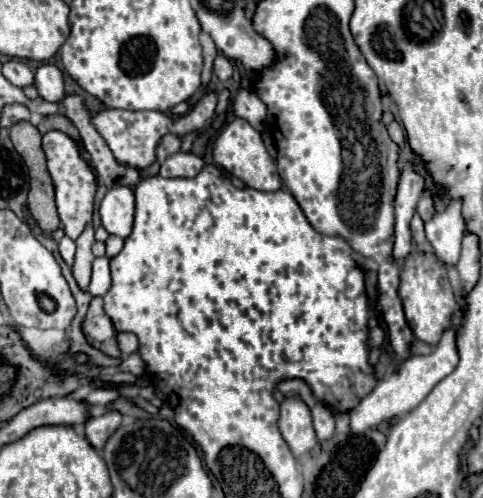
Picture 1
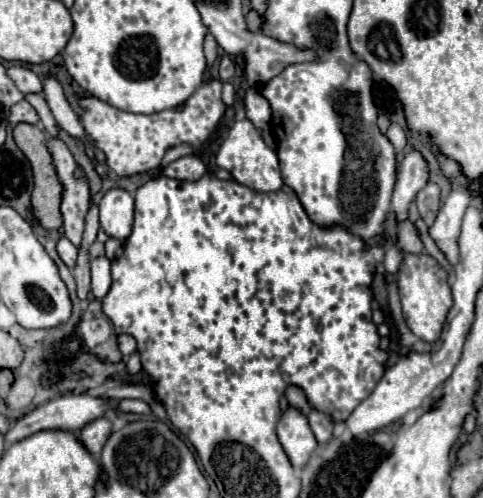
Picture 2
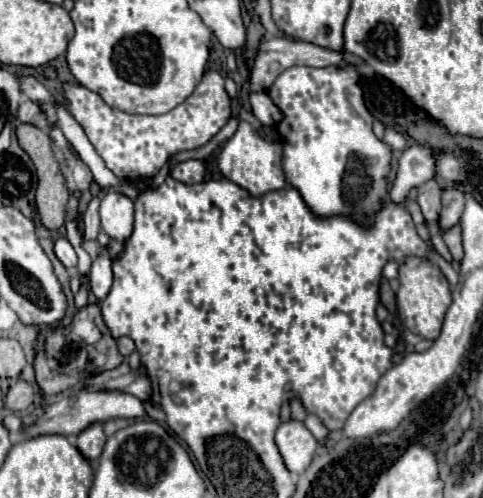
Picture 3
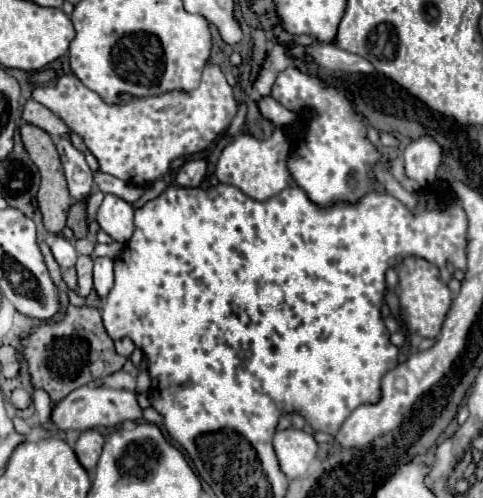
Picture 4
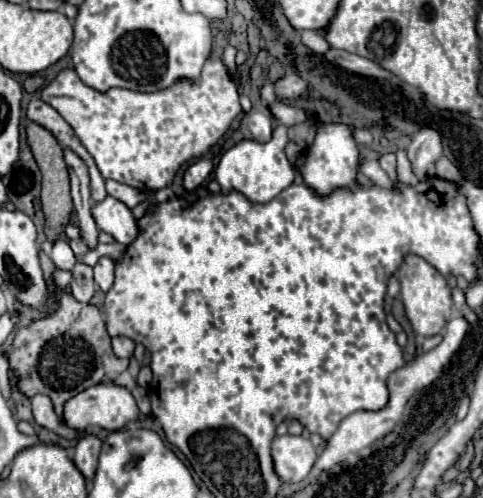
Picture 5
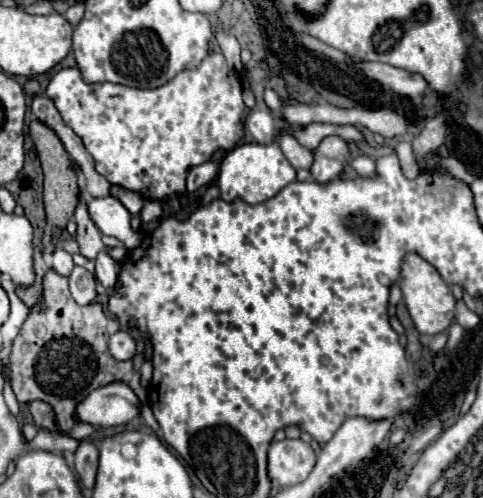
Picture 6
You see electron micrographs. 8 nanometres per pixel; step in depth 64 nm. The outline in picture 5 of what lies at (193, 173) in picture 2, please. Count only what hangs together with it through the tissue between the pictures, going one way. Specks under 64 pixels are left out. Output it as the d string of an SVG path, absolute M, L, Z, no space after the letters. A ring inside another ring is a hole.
M202 158L194 164L190 164L184 172L184 188L186 190L196 190L200 184L204 184L204 180L208 180L210 172L212 172L212 162L208 158Z

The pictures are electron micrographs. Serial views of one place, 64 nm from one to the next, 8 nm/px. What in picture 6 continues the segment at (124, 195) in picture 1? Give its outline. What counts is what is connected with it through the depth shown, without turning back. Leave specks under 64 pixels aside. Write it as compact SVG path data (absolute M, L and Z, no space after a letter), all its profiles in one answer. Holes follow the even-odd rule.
M114 196L92 198L88 202L88 212L104 236L116 236L126 244L128 250L134 250L140 244L134 242L136 232L130 226L130 212Z

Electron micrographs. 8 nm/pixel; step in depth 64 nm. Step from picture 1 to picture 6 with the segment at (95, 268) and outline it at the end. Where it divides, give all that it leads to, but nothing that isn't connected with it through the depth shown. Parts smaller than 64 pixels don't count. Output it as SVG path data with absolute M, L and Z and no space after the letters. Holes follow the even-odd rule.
M100 252L96 258L96 278L102 282L102 286L112 288L118 278L118 266L116 260L108 252Z

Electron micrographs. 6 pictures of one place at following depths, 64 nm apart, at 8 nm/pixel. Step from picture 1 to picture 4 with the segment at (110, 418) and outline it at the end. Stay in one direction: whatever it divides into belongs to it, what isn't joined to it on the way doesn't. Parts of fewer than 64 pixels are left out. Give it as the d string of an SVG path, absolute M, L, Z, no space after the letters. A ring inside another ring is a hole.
M88 430L84 434L80 434L80 438L76 440L76 446L74 446L74 452L78 456L78 462L88 470L92 472L98 458L100 458L100 452L102 452L102 446L104 446L104 438L96 432L96 430Z

